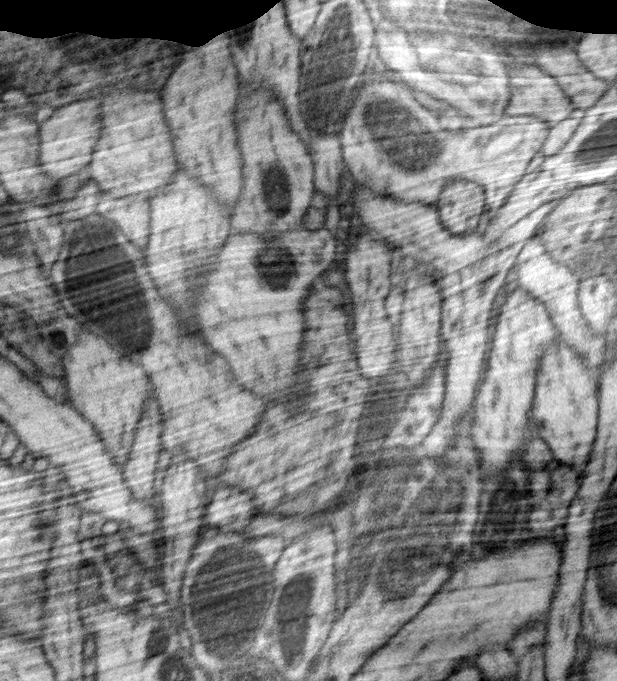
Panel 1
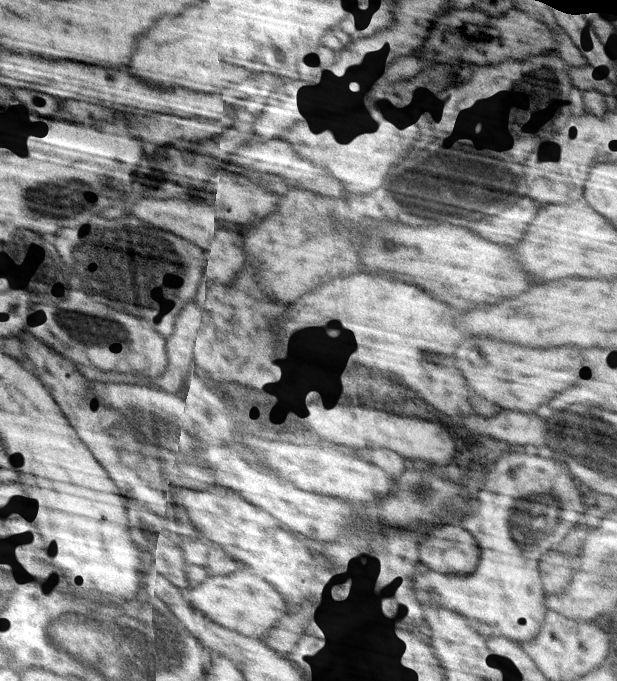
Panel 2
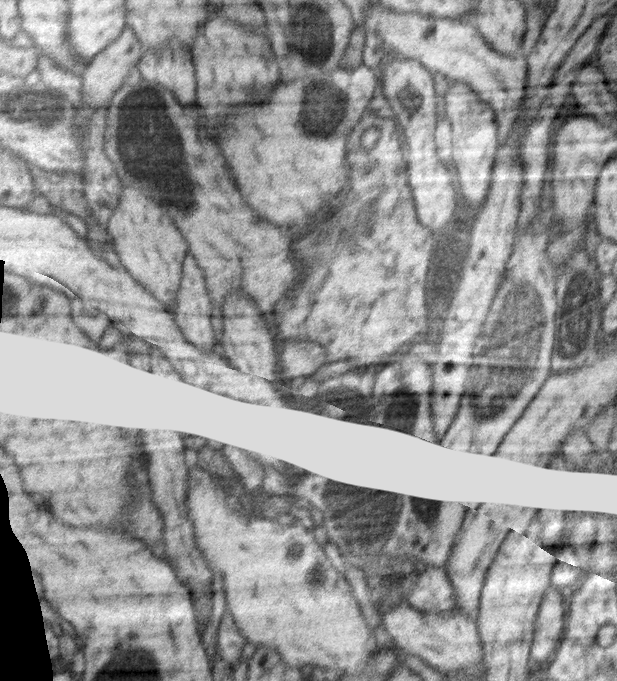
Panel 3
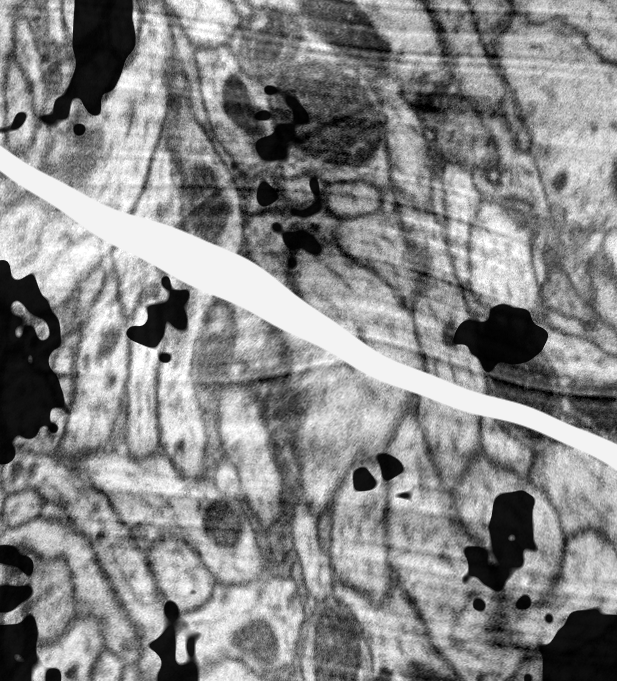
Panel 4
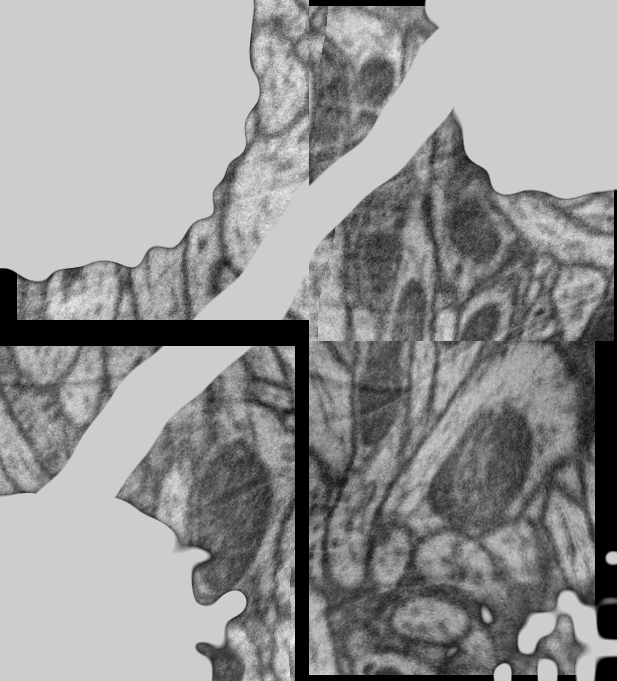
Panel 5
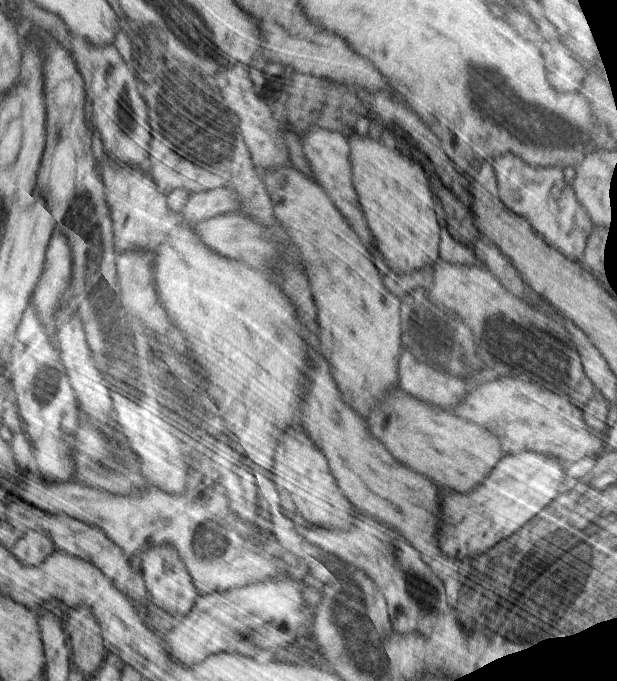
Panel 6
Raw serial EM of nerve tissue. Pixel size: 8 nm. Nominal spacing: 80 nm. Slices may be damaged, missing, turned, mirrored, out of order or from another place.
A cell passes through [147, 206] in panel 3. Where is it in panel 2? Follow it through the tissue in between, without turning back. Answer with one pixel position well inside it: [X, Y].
[360, 148]

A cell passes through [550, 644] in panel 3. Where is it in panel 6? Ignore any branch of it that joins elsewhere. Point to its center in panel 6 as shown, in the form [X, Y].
[1, 54]

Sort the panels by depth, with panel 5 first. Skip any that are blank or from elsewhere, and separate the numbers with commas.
5, 6, 4, 2, 1, 3

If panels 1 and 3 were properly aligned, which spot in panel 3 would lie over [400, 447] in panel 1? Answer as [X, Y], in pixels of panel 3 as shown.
[474, 290]

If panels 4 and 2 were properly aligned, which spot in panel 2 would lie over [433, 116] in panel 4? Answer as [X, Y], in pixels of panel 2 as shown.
[162, 180]

